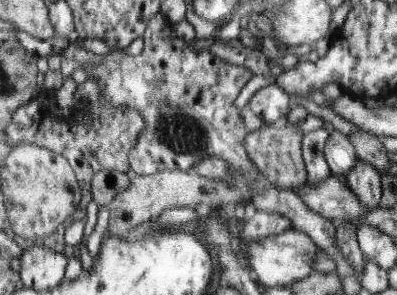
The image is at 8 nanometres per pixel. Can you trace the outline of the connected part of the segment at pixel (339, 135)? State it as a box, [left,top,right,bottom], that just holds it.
[324,130,356,175]

